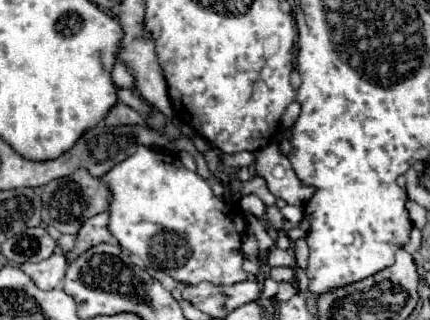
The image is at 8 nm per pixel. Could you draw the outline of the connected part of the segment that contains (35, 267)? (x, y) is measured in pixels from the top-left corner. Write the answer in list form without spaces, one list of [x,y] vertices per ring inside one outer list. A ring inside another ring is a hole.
[[[49,256],[43,262],[25,262],[19,264],[19,268],[33,278],[35,286],[39,286],[41,290],[51,290],[51,288],[59,288],[65,276],[65,268],[67,268],[67,260],[65,256]]]

